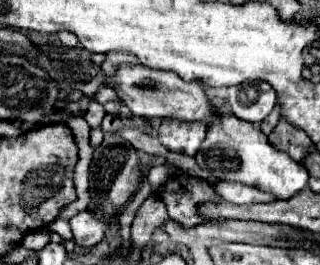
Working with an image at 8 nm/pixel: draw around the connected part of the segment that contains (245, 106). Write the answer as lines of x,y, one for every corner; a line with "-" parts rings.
242,82
228,88
228,106
232,114
248,122
264,120
272,112
276,100
276,90
266,82

